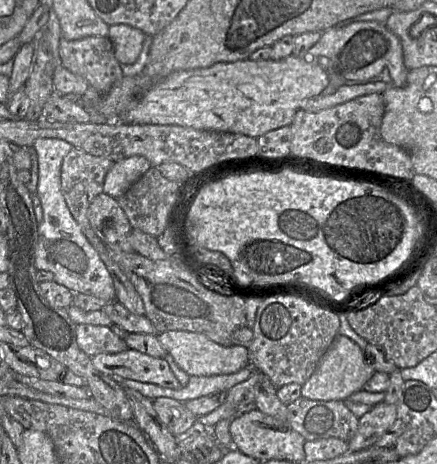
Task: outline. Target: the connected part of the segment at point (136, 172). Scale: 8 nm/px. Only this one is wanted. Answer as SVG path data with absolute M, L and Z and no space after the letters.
M140 155L114 162L105 176L103 192L113 198L122 196L151 166L145 157Z

